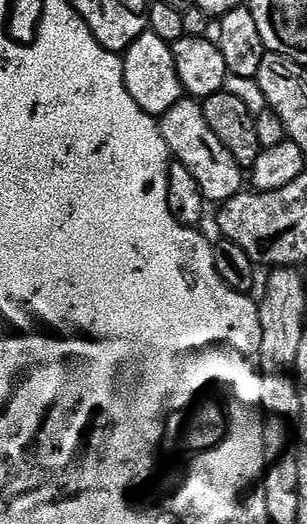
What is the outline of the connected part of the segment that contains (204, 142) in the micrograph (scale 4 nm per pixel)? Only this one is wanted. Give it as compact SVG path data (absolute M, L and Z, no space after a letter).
M183 96L179 102L173 104L157 122L158 137L165 140L170 157L174 161L185 164L189 172L193 172L193 180L201 188L204 199L208 203L222 204L230 200L234 194L240 193L245 186L245 174L225 152L225 144L213 136L213 128L205 124L202 105L190 96Z

